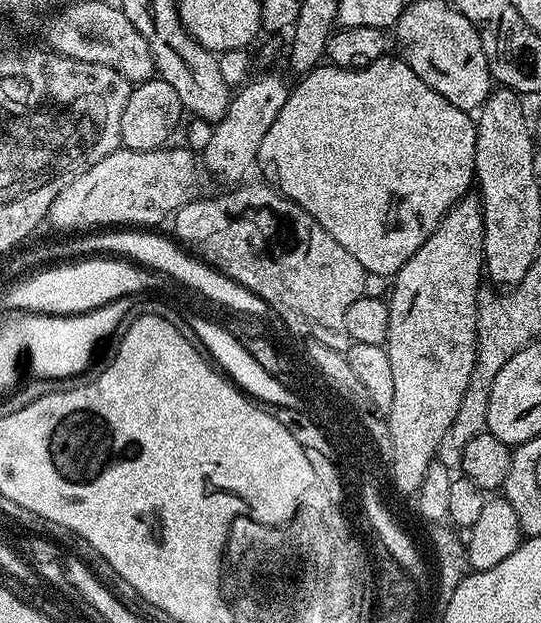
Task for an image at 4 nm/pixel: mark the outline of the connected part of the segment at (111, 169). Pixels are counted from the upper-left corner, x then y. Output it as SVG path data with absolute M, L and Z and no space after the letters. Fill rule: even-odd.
M162 147L159 149L148 149L146 153L139 151L138 149L120 148L115 151L111 151L103 159L99 159L99 163L95 163L95 167L91 167L87 171L83 171L75 179L71 179L71 183L67 183L67 187L63 187L63 191L59 191L59 195L55 195L55 201L51 203L49 207L49 213L47 216L48 224L53 224L55 228L61 229L62 234L69 235L74 231L93 231L98 227L157 227L157 224L161 220L168 218L170 215L184 210L186 203L189 201L196 201L201 189L201 173L197 170L197 163L199 167L199 161L197 161L192 152L188 148L182 147L182 149L169 149L170 147Z

